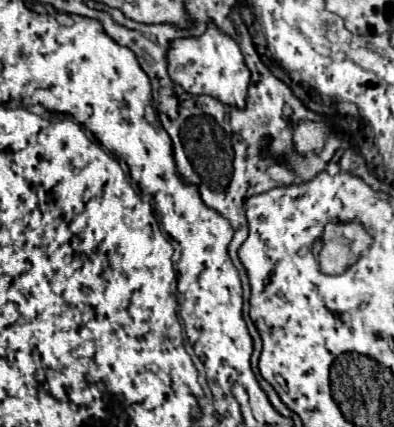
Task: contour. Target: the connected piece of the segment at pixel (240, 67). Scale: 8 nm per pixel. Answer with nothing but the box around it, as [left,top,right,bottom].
[166,24,252,110]

